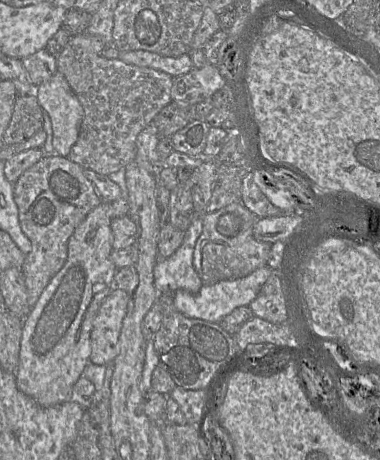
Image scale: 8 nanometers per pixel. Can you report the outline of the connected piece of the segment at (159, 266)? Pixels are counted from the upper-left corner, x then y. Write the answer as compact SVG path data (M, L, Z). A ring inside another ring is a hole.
M196 217L175 253L166 259L158 259L153 270L158 294L174 294L177 290L196 294L200 291L203 283L193 266L193 254L202 230L202 217Z

